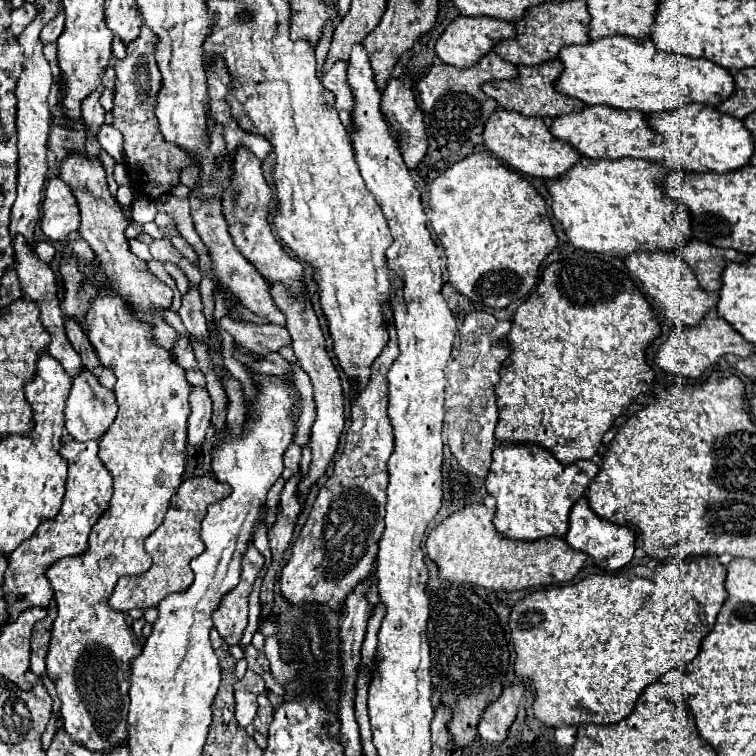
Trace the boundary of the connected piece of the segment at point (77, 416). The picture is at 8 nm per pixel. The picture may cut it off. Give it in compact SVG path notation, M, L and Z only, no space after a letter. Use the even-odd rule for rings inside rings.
M82 369L80 375L74 377L72 381L72 391L70 397L66 401L66 409L64 409L64 419L66 419L66 431L76 439L76 441L88 441L88 439L98 439L114 421L116 417L116 399L114 393L104 389L98 383L98 377L90 371L90 369Z

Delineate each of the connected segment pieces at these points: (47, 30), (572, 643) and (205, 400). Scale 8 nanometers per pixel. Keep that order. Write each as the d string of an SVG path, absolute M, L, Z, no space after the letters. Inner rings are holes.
M58 13L58 17L54 17L40 33L40 41L42 45L48 45L48 43L56 43L60 33L64 29L64 13Z
M716 557L694 561L668 561L654 569L636 565L612 573L588 575L578 583L538 589L518 601L510 613L510 631L516 651L514 671L534 687L534 715L548 727L560 725L608 725L626 719L638 695L656 683L666 671L690 663L700 641L714 627L726 599L726 567Z
M194 387L190 393L190 405L192 405L192 413L188 419L188 443L192 447L200 447L206 435L206 429L210 427L212 399L206 393L206 389Z

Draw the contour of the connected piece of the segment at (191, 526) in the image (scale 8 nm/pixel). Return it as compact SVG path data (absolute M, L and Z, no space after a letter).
M188 477L182 485L180 491L172 497L170 509L162 521L162 525L146 537L146 551L152 557L152 567L142 573L140 577L120 577L112 595L110 595L110 605L116 611L130 611L130 609L148 609L156 607L164 597L170 593L178 593L188 589L192 583L192 569L190 561L198 557L204 551L204 543L200 539L200 523L206 515L206 507L228 497L230 487L226 483L216 481L214 477Z

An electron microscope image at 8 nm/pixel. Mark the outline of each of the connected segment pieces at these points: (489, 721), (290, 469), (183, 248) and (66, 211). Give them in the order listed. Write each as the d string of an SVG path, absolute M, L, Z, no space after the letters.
M524 685L506 687L502 695L492 705L486 707L478 723L478 735L492 745L502 743L508 737L508 729L516 719L522 697L524 697Z
M292 443L286 453L284 453L284 469L286 469L286 477L294 475L300 469L300 447L296 443Z
M174 235L170 241L172 241L172 245L174 245L174 247L176 247L176 249L178 249L178 251L188 259L188 261L192 261L192 265L196 265L196 263L198 263L198 255L194 253L192 245L190 245L190 243L186 243L180 235Z
M52 177L46 187L44 203L42 203L42 219L40 227L50 241L62 241L72 231L78 231L80 213L72 189L60 179Z

